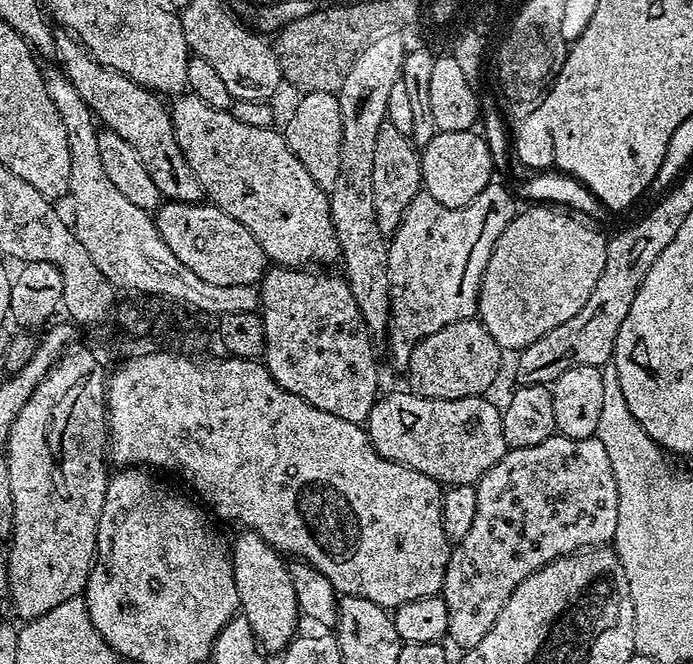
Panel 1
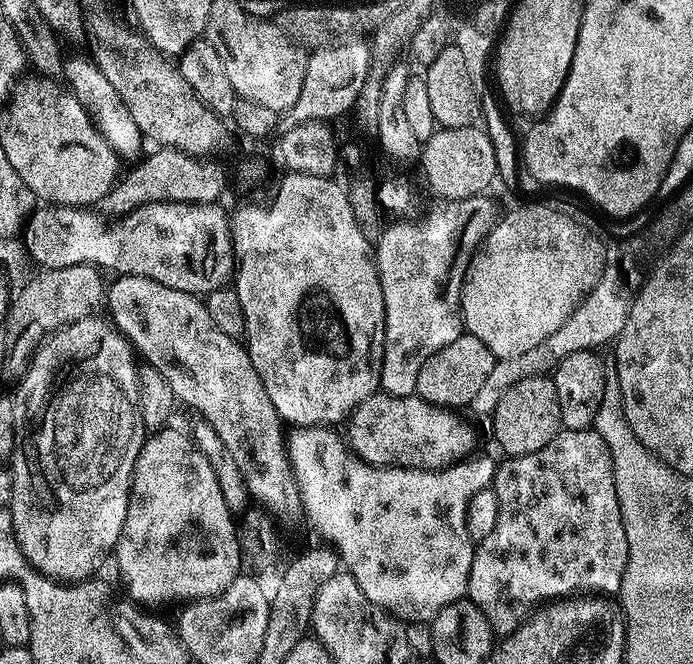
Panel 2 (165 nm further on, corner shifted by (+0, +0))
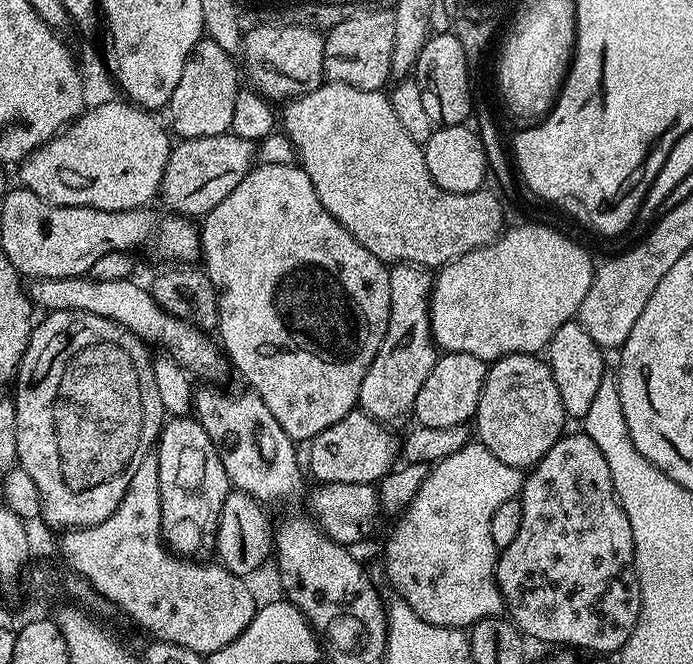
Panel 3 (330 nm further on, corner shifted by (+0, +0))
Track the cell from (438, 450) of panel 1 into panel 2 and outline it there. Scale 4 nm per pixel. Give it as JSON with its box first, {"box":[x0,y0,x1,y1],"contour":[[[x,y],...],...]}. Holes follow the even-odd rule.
{"box":[346,394,476,470],"contour":[[[377,394],[358,405],[346,421],[346,444],[353,456],[365,464],[382,468],[426,468],[439,470],[471,455],[476,434],[460,423],[455,411],[436,408],[419,396]]]}

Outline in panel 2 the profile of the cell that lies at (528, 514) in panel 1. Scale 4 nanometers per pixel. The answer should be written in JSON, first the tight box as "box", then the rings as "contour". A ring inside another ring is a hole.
{"box":[467,428,628,638],"contour":[[[592,428],[561,430],[542,450],[503,462],[492,479],[498,494],[498,526],[476,544],[467,594],[467,599],[486,614],[493,633],[500,638],[519,631],[537,609],[549,602],[577,594],[619,593],[628,561],[626,530],[614,486],[610,450]]]}

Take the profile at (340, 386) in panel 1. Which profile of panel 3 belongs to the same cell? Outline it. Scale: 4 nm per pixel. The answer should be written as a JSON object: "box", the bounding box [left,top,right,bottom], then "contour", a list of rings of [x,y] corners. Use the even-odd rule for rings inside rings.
{"box":[199,164,390,442],"contour":[[[260,164],[245,174],[242,182],[227,194],[218,206],[210,210],[203,217],[199,225],[200,255],[202,267],[208,273],[210,282],[218,298],[220,322],[218,325],[219,343],[228,358],[229,365],[244,375],[244,380],[251,391],[256,392],[266,402],[266,410],[278,418],[278,426],[286,430],[286,434],[293,442],[311,442],[326,426],[334,426],[334,422],[342,422],[346,414],[350,414],[359,405],[362,378],[366,378],[366,370],[370,370],[370,362],[378,354],[378,346],[382,346],[382,338],[386,334],[386,326],[390,318],[390,268],[384,261],[374,258],[366,246],[362,246],[348,233],[342,225],[334,219],[322,206],[310,178],[304,169],[296,164],[286,166],[270,166]]]}

